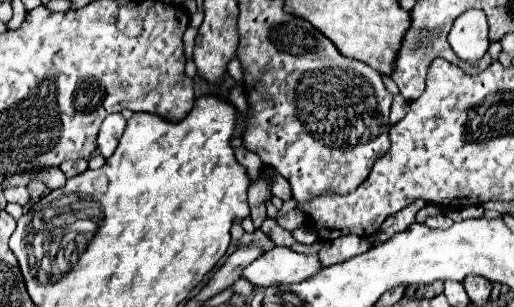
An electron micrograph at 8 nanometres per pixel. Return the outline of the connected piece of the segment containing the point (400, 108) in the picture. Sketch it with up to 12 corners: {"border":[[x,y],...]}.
{"border":[[396,96],[390,110],[390,122],[400,122],[408,112],[408,102]]}

